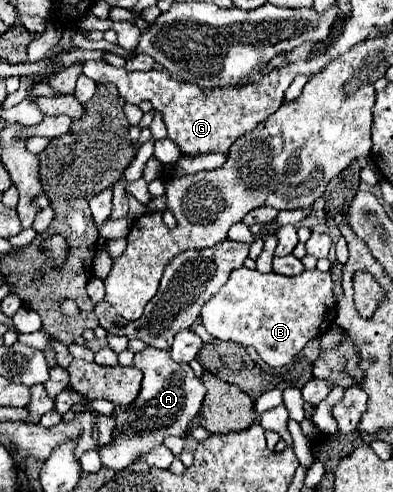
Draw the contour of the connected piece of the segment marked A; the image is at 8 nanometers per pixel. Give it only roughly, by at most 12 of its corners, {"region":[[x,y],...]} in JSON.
{"region":[[169,350],[135,354],[139,396],[115,414],[103,466],[123,470],[181,436],[203,382]]}

